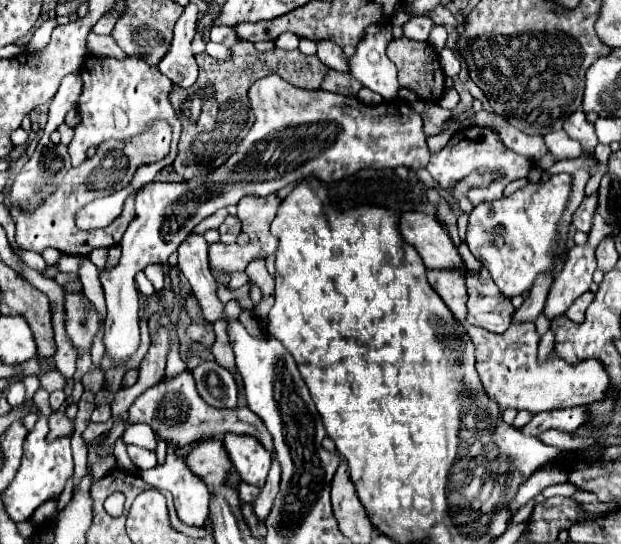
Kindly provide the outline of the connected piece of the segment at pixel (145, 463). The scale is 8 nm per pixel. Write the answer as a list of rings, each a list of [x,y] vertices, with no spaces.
[[[129,445],[127,453],[129,453],[129,457],[131,457],[131,461],[135,463],[137,469],[153,469],[157,465],[155,453],[151,453],[147,449],[139,449],[135,445]]]

